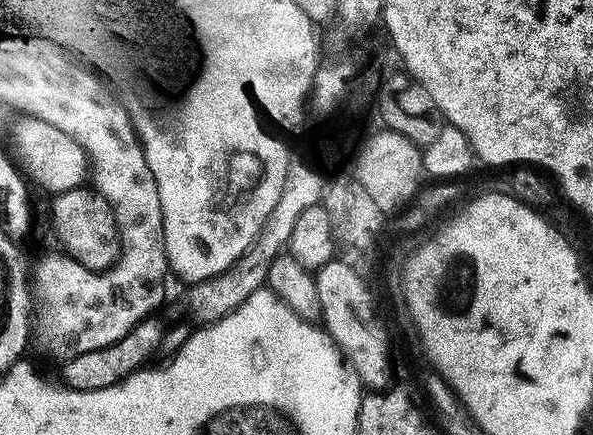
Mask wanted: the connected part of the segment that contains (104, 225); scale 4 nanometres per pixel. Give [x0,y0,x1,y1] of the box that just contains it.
[53,187,121,273]

